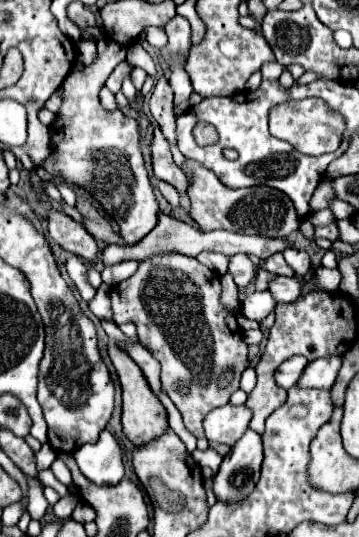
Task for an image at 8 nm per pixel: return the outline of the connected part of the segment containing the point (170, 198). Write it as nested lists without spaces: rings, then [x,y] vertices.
[[[154,181],[156,183],[156,187],[160,189],[160,193],[164,195],[164,199],[172,205],[172,207],[178,207],[178,201],[180,201],[180,195],[178,195],[178,191],[172,187],[172,185],[168,185],[168,183],[164,183],[164,181]]]

